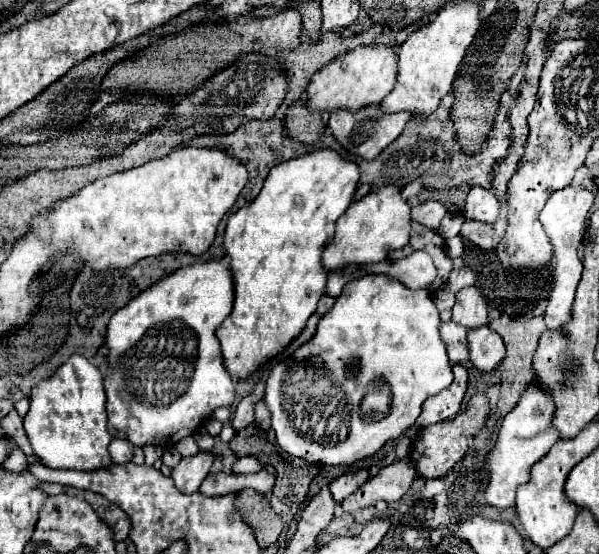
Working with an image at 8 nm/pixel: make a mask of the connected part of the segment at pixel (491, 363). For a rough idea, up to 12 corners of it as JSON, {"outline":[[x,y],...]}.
{"outline":[[489,327],[469,331],[471,363],[493,371],[505,357],[503,339]]}

